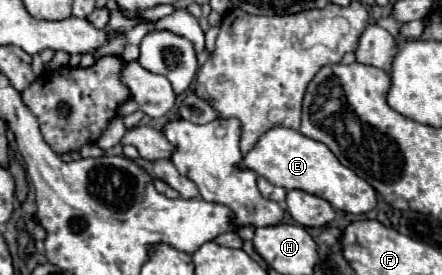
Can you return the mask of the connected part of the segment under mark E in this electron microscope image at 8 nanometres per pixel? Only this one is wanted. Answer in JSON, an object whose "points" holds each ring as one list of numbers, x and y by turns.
{"points":[[277,126,265,132,257,140,257,144,243,156,239,168,253,170,259,176,267,178,271,184,285,190,303,190,315,194,343,212,363,214,373,210,377,204,377,192,365,180,361,180,353,170,345,168,325,144,311,140,293,128]]}

